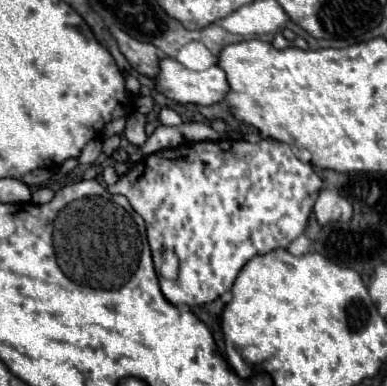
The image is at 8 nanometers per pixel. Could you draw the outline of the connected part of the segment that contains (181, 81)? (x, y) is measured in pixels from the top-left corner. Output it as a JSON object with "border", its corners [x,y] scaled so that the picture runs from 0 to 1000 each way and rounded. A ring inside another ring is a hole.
{"border":[[[442,148],[411,153],[411,194],[401,205],[401,231],[432,256],[457,267],[550,272],[587,241],[587,199],[571,174],[550,168],[530,184],[494,184]]]}

